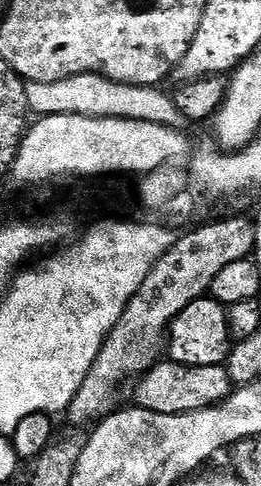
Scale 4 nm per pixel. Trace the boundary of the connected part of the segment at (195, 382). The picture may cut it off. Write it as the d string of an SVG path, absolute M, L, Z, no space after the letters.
M162 359L140 382L136 408L163 415L179 415L191 411L203 411L212 405L226 401L233 393L235 384L225 365L215 367L187 367L168 359Z

